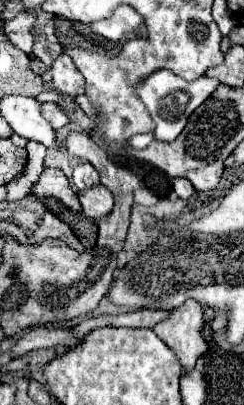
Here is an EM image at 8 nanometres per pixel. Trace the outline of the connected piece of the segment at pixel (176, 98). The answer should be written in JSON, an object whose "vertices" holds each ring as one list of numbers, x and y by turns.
{"vertices":[[155,71,153,75,149,75,145,79,145,87,141,89,141,83,137,87,137,93,141,97,141,101,145,103,145,107,149,109,153,121,155,121,155,139,159,141,173,141,185,127,187,117,205,101,211,97,211,93,217,89,219,81,217,79,209,79,209,77,199,77,195,81,185,81,181,77,177,77,173,71]]}

